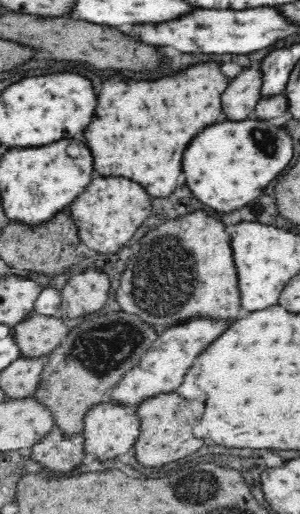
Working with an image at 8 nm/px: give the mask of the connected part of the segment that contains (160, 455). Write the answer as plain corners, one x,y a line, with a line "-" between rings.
176,393
156,395
154,399
148,399
146,403
142,403
136,409
136,417
140,423
140,435
134,443
136,461
142,467
162,467
170,461
176,461
190,453
196,453
202,447
202,441
194,439
192,429
198,423
202,409
204,409
202,401
194,401
194,403
186,405
186,403
182,403
182,399
178,399

